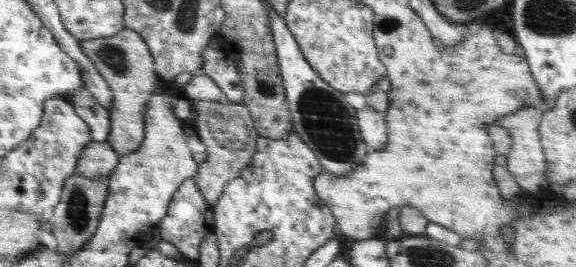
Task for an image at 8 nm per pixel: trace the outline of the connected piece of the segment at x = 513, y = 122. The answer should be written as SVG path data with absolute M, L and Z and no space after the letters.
M526 105L525 108L518 109L516 113L508 118L502 118L498 122L498 126L504 128L508 132L511 140L510 150L506 157L506 170L512 174L512 178L518 182L520 193L530 193L536 195L540 188L544 187L545 170L547 167L547 160L541 145L539 136L539 125L542 121L543 112L534 105Z

